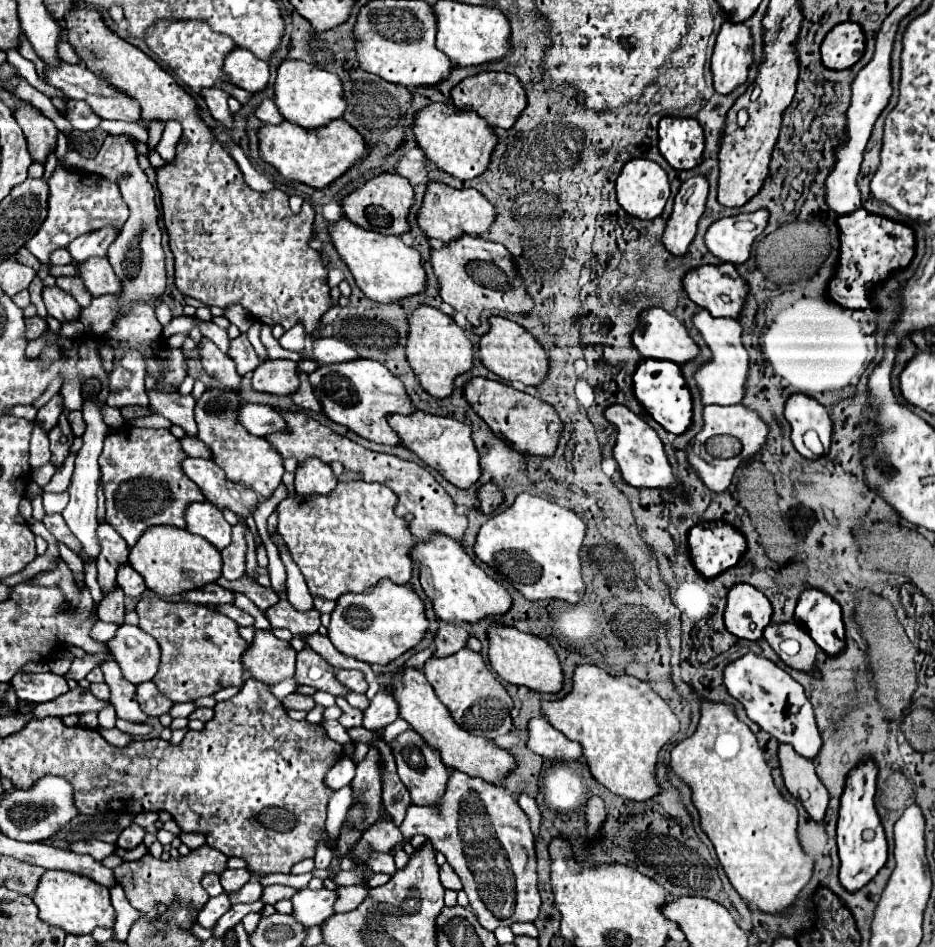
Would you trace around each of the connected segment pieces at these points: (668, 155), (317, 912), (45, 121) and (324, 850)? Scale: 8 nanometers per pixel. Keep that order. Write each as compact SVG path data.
M664 117L658 127L660 153L676 171L690 171L702 163L704 131L696 119Z
M326 887L312 891L312 889L300 889L292 897L294 905L294 917L302 921L302 925L312 927L312 925L322 925L328 917L334 915L334 903L338 899L336 891L330 891Z
M20 101L12 115L26 133L32 159L38 163L46 163L50 149L56 147L56 125L28 101Z
M324 843L318 845L316 857L314 857L314 869L326 869L332 861L332 849L328 849Z

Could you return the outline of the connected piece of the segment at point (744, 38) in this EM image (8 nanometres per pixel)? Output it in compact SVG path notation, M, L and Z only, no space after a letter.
M724 21L712 55L714 91L720 95L732 93L738 85L746 81L750 63L752 63L750 29L744 23Z

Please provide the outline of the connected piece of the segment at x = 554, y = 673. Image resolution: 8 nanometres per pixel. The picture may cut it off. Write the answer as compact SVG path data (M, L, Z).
M490 625L488 629L488 641L490 641L490 665L494 671L508 683L516 687L528 687L530 691L538 693L558 693L564 685L564 673L562 665L558 661L556 651L546 645L544 639L532 635L532 633L522 633L514 627L502 627L502 625Z

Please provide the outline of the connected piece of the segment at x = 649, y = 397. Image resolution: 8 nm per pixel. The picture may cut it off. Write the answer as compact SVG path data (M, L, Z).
M644 359L634 373L634 393L644 409L670 433L682 435L692 425L692 395L680 367L672 361Z

